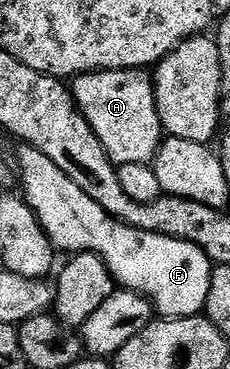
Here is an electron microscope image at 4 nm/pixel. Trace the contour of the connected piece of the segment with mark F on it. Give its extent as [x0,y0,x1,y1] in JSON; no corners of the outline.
[17,146,213,320]

